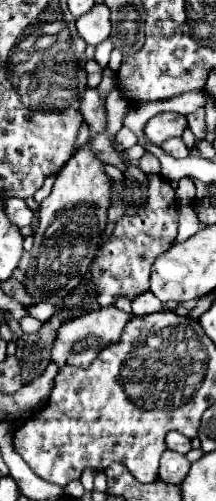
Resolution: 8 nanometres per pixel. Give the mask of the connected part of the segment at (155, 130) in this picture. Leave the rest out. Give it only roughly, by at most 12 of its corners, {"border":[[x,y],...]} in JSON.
{"border":[[161,112],[147,126],[147,138],[161,146],[167,138],[181,136],[187,118]]}

